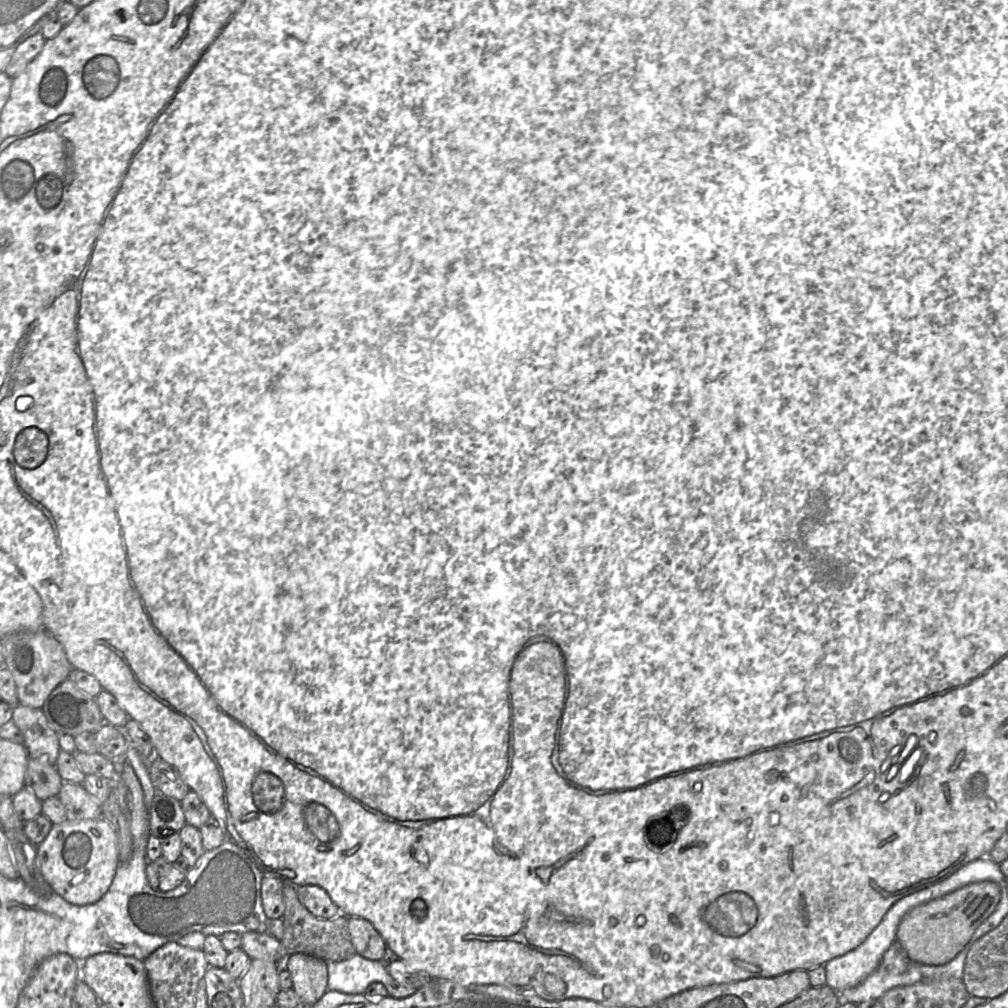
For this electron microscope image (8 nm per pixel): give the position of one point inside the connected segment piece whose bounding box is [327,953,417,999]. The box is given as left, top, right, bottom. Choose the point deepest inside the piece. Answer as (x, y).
(352, 976)

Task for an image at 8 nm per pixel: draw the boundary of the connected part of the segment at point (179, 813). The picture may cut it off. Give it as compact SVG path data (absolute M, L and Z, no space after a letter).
M155 791L148 818L150 835L159 839L178 833L186 824L181 803L160 791Z

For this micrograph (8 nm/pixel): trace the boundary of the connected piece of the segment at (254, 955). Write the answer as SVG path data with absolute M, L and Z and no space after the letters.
M246 932L241 935L241 940L241 948L251 960L263 959L281 963L285 960L281 941L268 932Z

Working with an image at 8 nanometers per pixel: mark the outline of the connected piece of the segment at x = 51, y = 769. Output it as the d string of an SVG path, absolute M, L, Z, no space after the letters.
M31 757L27 762L24 781L25 787L40 801L57 796L63 782L55 765L48 764L44 759Z

